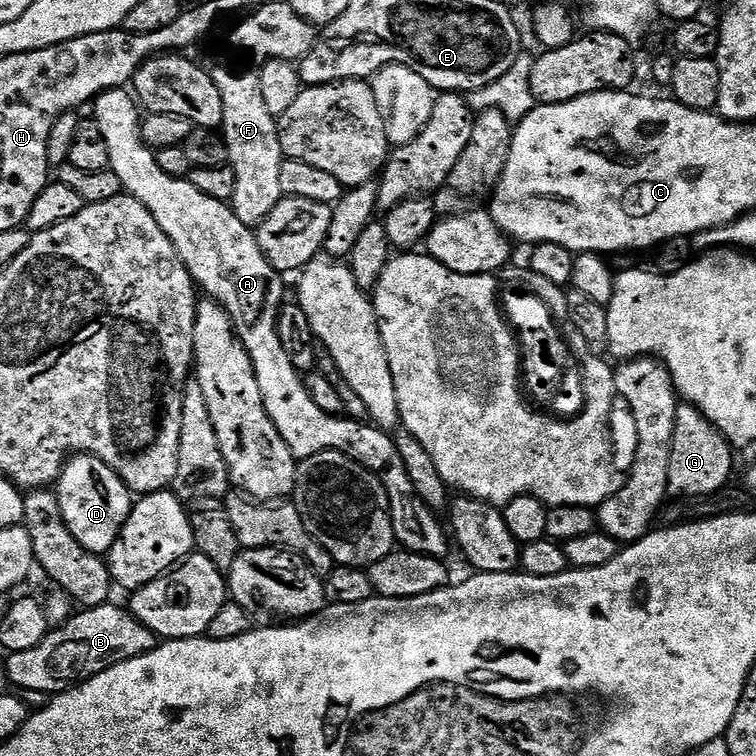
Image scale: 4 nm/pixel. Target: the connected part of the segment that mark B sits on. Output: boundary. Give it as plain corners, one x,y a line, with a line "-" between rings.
116,602
85,608
77,613
61,628
53,627
34,650
7,653
8,661
3,661
2,667
8,671
8,683
13,689
25,693
59,694
83,680
102,674
102,670
110,670
110,666
118,666
118,662
138,658
158,647
155,633
142,626
127,607
119,608

